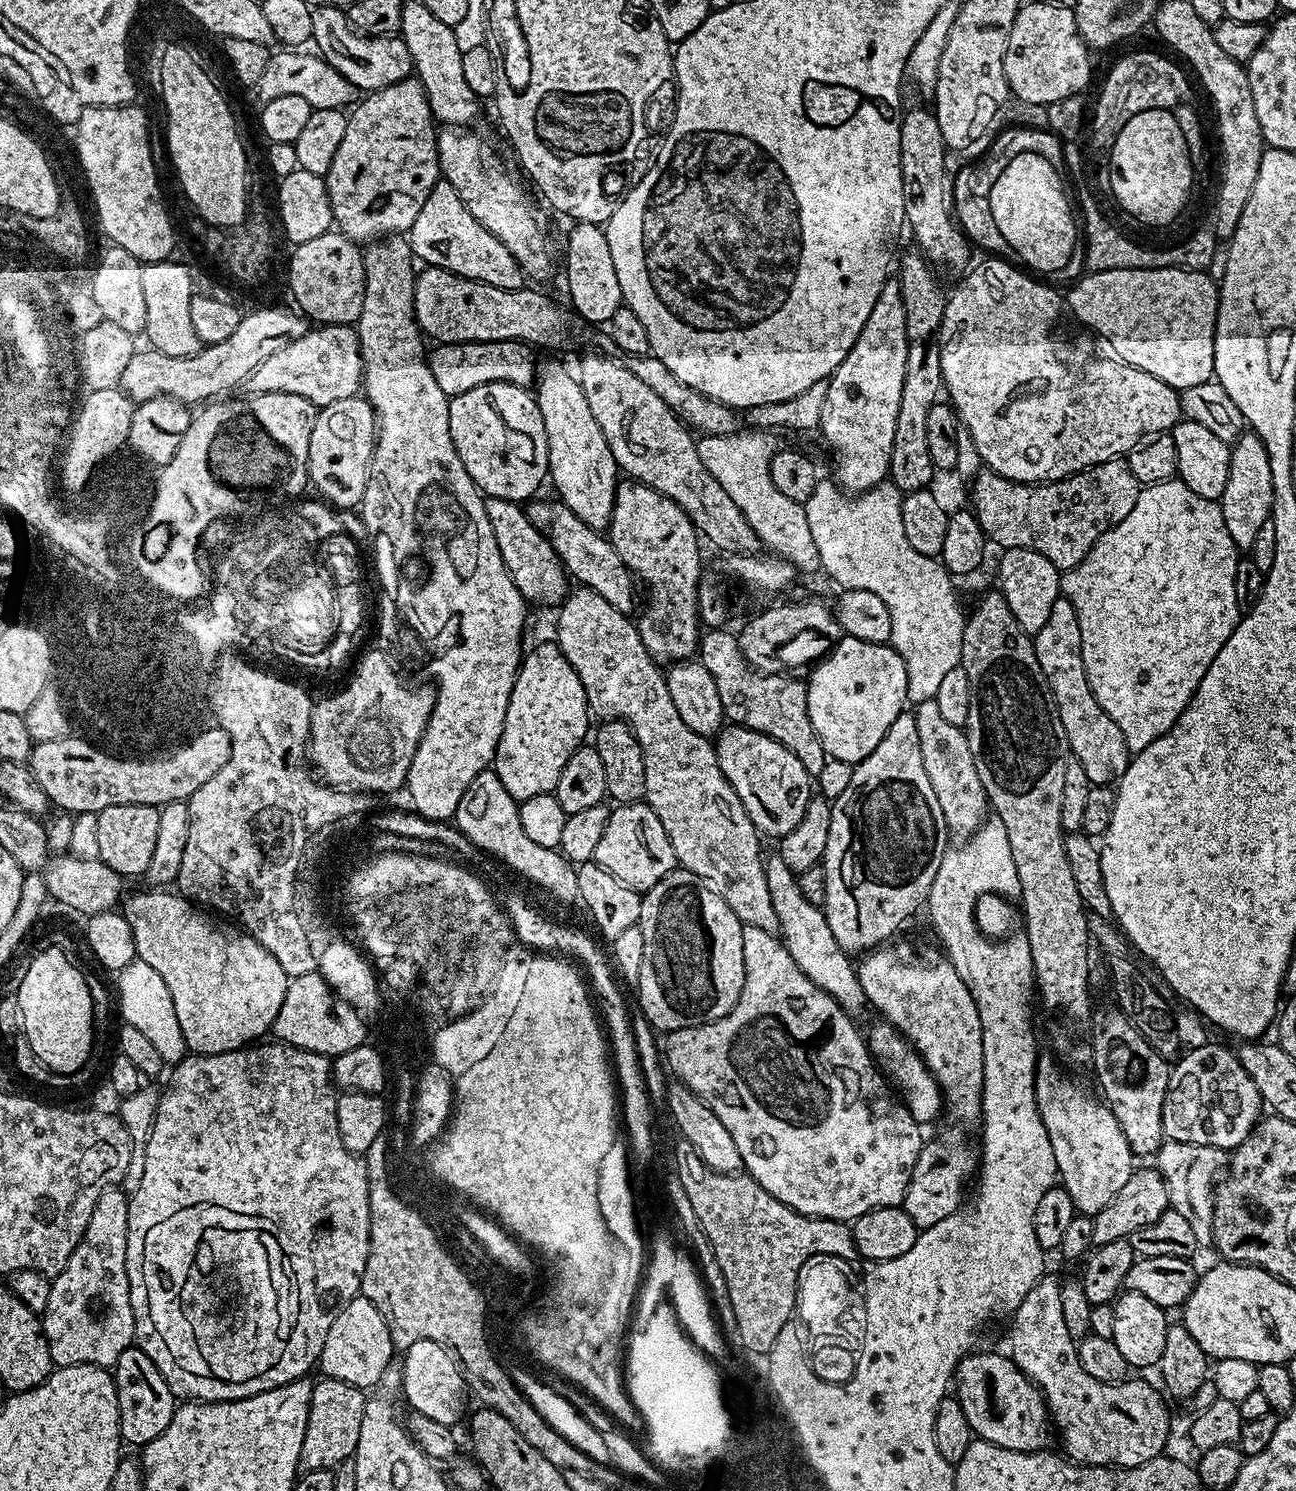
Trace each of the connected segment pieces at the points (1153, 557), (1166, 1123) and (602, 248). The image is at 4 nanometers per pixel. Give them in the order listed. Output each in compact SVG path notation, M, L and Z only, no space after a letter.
M1178 478L1141 487L1134 510L1086 554L1077 568L1060 577L1060 591L1074 606L1082 630L1082 662L1098 706L1122 730L1129 753L1146 750L1174 726L1198 690L1210 662L1240 622L1242 609L1234 594L1238 550L1226 531L1215 500L1194 494Z
M1200 1044L1186 1052L1175 1061L1177 1064L1171 1065L1168 1073L1166 1098L1162 1102L1162 1126L1165 1137L1174 1142L1197 1143L1198 1146L1223 1150L1236 1149L1262 1119L1262 1101L1254 1079L1250 1078L1250 1074L1242 1066L1239 1055L1233 1049L1231 1052L1220 1044Z
M576 222L571 227L568 249L564 252L564 264L568 267L568 296L573 304L571 307L581 321L592 326L607 325L608 319L614 310L621 308L624 299L622 286L618 286L618 270L614 270L614 258L610 254L610 242L599 224Z

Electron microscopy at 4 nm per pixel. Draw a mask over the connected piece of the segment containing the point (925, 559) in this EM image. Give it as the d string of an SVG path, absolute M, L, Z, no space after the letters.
M822 478L807 499L804 513L819 552L823 573L827 573L845 591L869 590L885 603L891 622L889 643L906 665L907 701L915 706L935 699L943 677L961 665L966 616L958 606L951 573L945 571L939 559L920 554L907 541L901 512L903 497L904 494L889 480L876 484L866 492L846 495L833 479Z

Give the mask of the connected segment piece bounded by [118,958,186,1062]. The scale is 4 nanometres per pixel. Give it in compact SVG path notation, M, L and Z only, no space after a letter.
M139 958L133 960L130 966L126 966L118 973L120 980L120 1012L123 1023L134 1026L134 1030L142 1030L142 1034L146 1034L146 1038L158 1054L162 1056L166 1062L179 1062L184 1059L186 1049L184 1039L182 1038L182 1029L178 1027L178 1017L174 1015L174 1002L170 1002L170 990L166 990L166 982L162 982L162 978L150 966L146 966L146 962L142 962Z

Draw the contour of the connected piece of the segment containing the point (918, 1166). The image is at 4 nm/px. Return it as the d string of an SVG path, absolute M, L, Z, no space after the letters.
M944 1132L925 1143L924 1149L918 1154L918 1162L914 1162L914 1174L910 1174L910 1186L906 1186L903 1207L910 1218L914 1218L917 1230L934 1226L934 1222L942 1222L942 1218L950 1218L950 1214L961 1211L964 1200L964 1180L973 1179L978 1168L978 1156L972 1153L968 1140L960 1132Z

